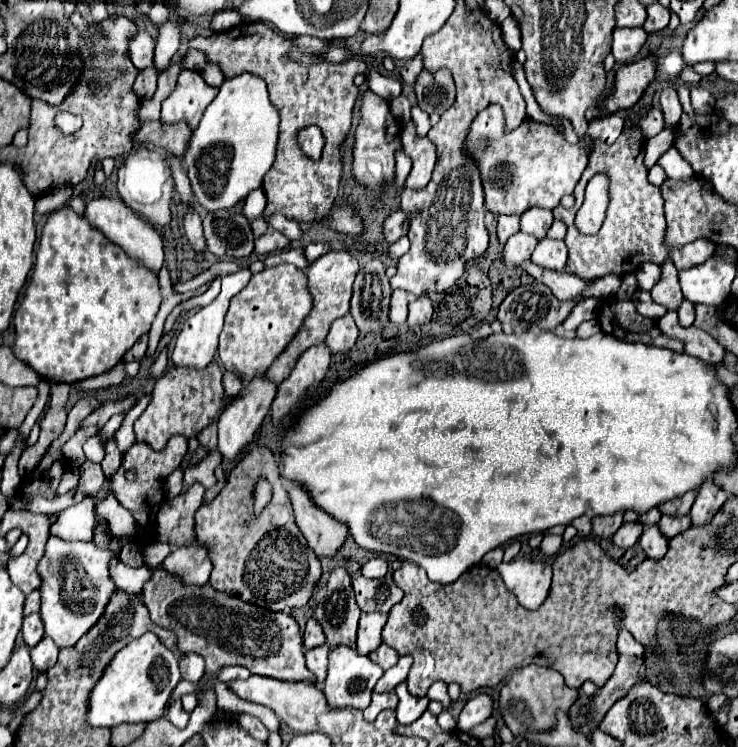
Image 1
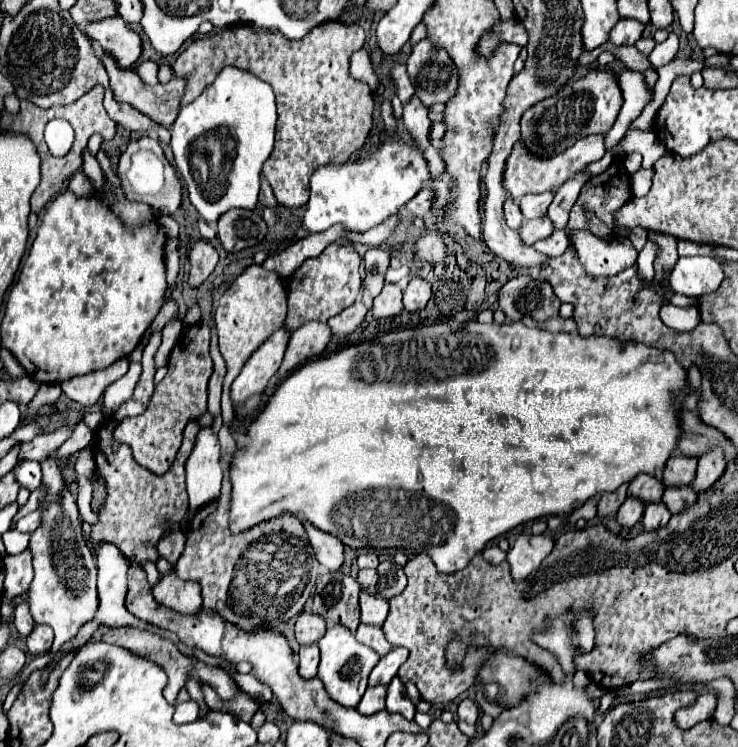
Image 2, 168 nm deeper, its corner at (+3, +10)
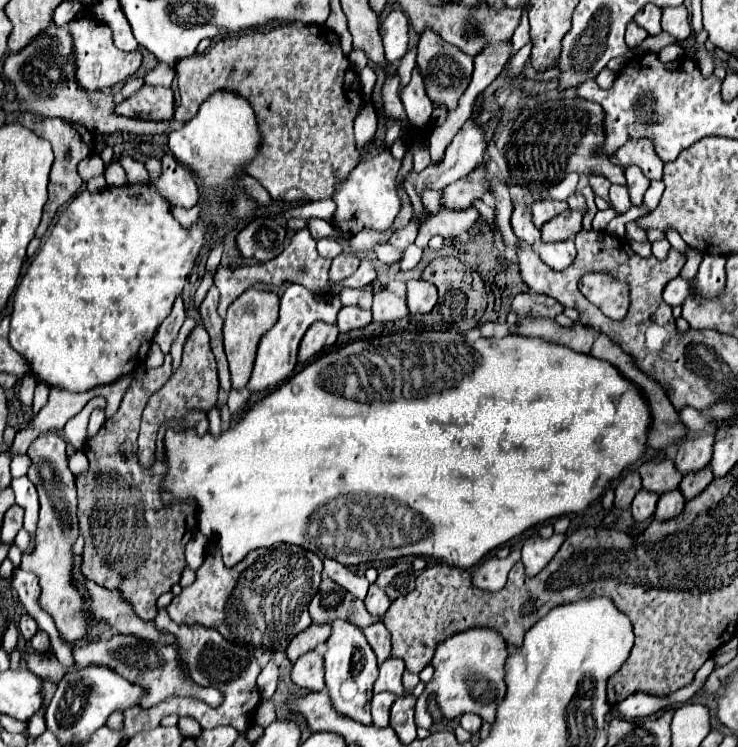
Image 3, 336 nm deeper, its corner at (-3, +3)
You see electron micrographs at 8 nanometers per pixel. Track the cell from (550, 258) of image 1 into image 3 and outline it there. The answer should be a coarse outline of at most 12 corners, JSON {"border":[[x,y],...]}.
{"border":[[574,239],[540,243],[538,255],[562,271],[576,257]]}

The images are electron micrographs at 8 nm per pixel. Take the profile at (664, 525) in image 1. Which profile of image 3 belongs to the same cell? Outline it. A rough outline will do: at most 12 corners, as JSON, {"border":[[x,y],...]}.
{"border":[[710,465],[686,473],[680,491],[690,501],[710,485]]}

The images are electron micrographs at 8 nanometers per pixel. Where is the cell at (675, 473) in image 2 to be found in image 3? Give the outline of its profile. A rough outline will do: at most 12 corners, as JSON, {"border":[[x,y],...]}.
{"border":[[712,433],[686,437],[674,459],[680,473],[704,469],[712,459]]}

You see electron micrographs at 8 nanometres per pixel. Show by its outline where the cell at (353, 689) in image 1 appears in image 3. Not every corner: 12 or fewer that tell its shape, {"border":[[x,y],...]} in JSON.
{"border":[[332,621],[324,655],[334,709],[370,725],[378,663],[364,633]]}

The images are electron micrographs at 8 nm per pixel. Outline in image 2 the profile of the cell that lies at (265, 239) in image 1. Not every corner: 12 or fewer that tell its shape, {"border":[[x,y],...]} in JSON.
{"border":[[416,146],[312,174],[300,230],[370,230],[430,178]]}

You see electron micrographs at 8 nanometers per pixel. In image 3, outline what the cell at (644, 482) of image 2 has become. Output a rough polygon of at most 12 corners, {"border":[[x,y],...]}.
{"border":[[672,459],[646,461],[642,487],[658,495],[676,489],[682,473]]}

